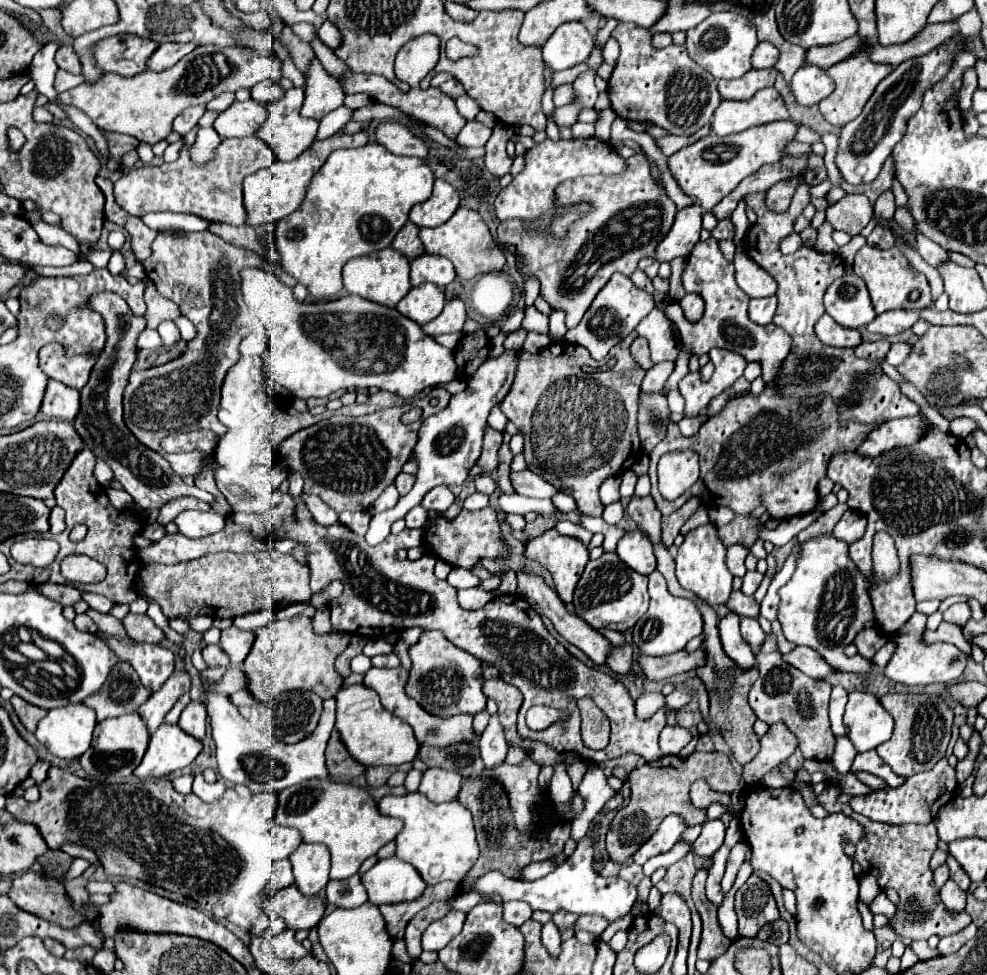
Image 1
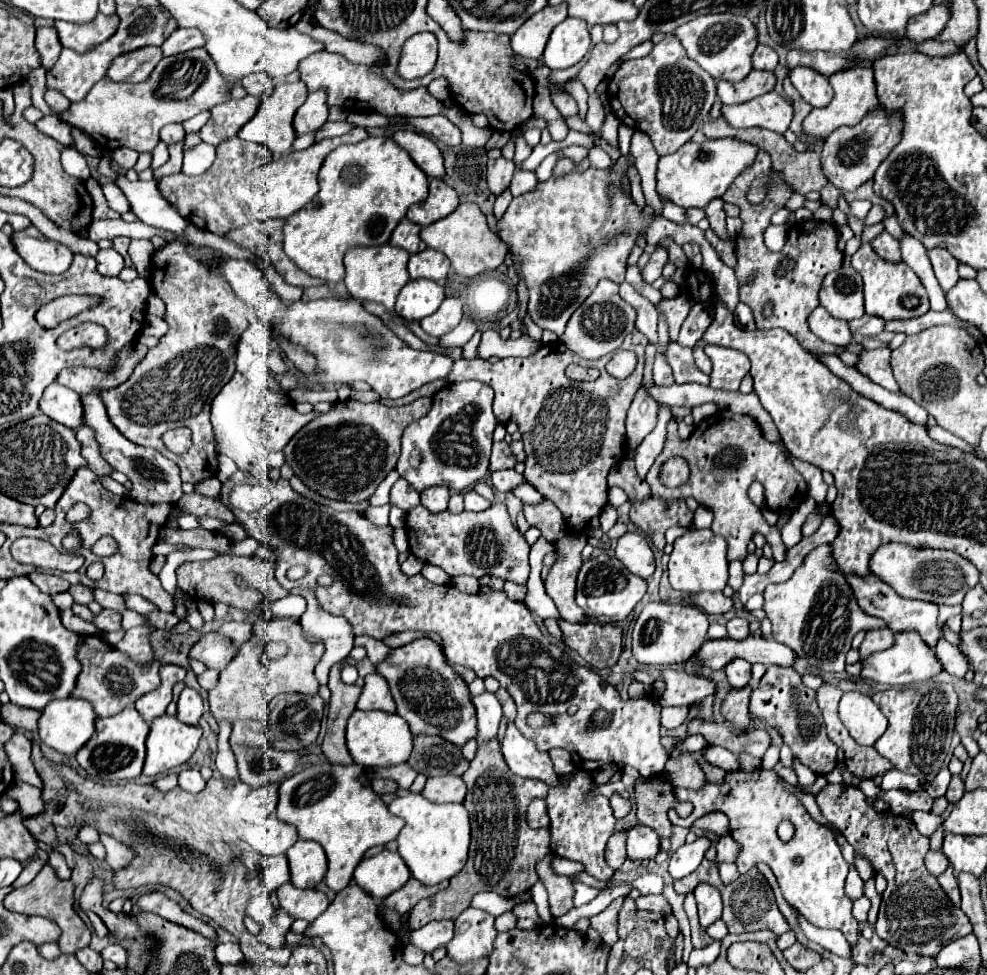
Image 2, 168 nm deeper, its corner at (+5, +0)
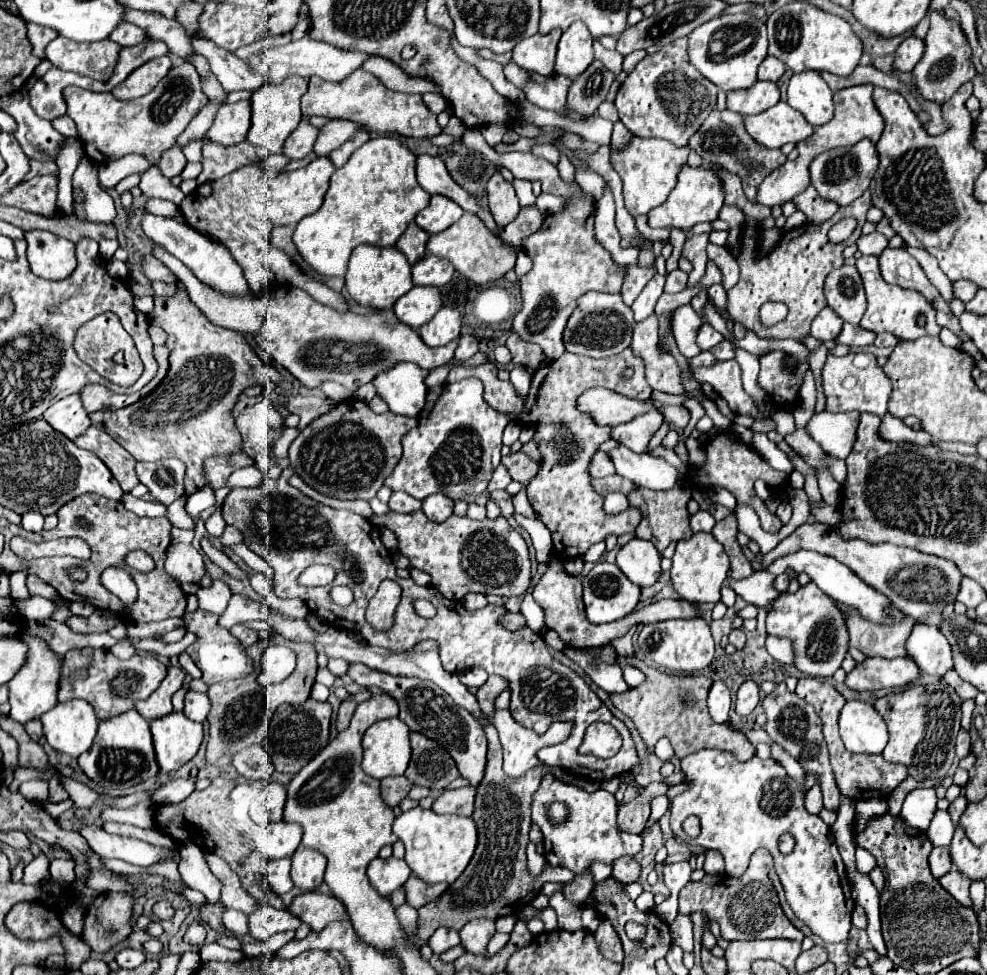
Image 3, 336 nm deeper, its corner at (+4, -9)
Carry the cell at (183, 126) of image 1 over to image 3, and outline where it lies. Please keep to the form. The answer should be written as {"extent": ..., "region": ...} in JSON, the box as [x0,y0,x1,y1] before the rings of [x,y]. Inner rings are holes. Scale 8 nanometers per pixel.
{"extent":[157,146,187,180],"region":[[[173,146],[173,148],[169,148],[169,150],[161,156],[161,162],[157,164],[157,168],[161,170],[161,174],[163,174],[165,178],[171,180],[171,178],[175,178],[175,176],[179,176],[179,174],[183,172],[185,164],[187,164],[187,160],[185,160],[181,148]]]}

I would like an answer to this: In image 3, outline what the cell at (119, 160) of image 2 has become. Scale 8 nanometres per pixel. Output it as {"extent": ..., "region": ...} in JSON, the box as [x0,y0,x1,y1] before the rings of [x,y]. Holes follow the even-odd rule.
{"extent":[99,156,151,190],"region":[[[125,156],[119,160],[111,160],[111,162],[103,162],[99,164],[99,184],[109,190],[115,188],[125,176],[131,174],[145,174],[151,168],[151,162],[145,156]]]}

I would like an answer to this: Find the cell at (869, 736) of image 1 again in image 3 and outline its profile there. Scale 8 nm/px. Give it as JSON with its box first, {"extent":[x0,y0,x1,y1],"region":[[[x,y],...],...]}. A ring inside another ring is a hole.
{"extent":[839,700,887,754],"region":[[[851,700],[839,716],[839,732],[849,752],[881,754],[887,744],[887,726],[873,704]]]}

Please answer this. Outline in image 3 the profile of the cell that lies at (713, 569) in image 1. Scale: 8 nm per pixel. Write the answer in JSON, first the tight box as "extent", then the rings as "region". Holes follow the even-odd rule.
{"extent":[671,532,729,602],"region":[[[697,532],[689,540],[677,542],[677,550],[673,554],[671,580],[677,594],[687,602],[719,602],[721,600],[721,584],[727,578],[729,558],[725,556],[723,546],[707,532]]]}

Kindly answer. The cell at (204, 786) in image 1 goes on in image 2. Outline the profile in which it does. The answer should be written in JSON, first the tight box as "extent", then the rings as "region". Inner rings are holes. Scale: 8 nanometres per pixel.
{"extent":[178,769,206,793],"region":[[[184,769],[184,771],[180,771],[178,785],[188,793],[200,793],[200,791],[204,791],[206,781],[202,779],[198,769]]]}

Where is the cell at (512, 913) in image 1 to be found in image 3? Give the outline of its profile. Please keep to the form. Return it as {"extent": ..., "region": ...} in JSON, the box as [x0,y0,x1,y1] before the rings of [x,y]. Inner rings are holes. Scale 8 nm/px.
{"extent":[485,932,509,956],"region":[[[497,932],[491,940],[489,940],[489,944],[487,944],[487,952],[485,952],[485,956],[493,956],[497,950],[501,950],[505,944],[509,942],[509,934],[501,934],[501,932]]]}

